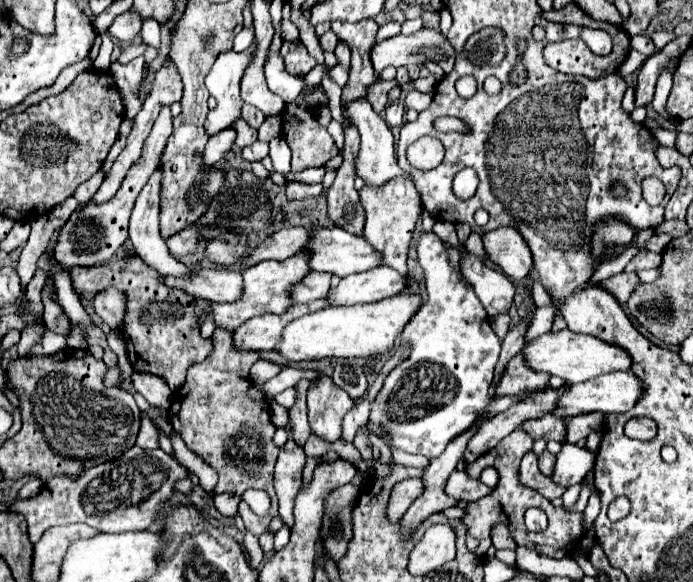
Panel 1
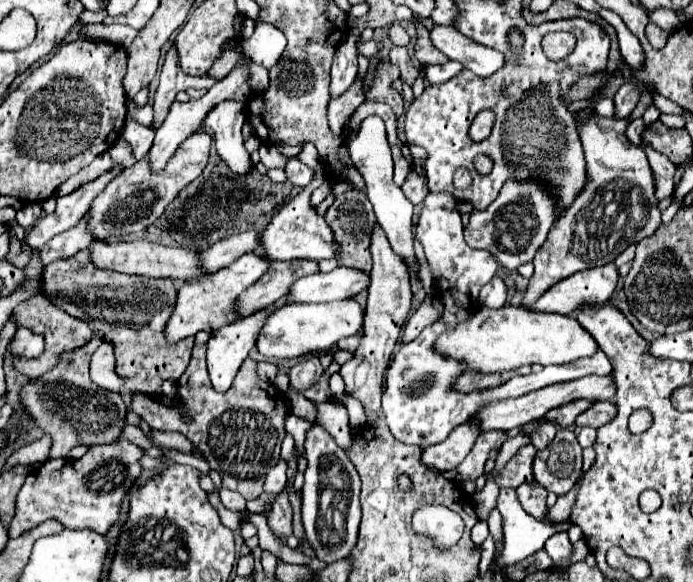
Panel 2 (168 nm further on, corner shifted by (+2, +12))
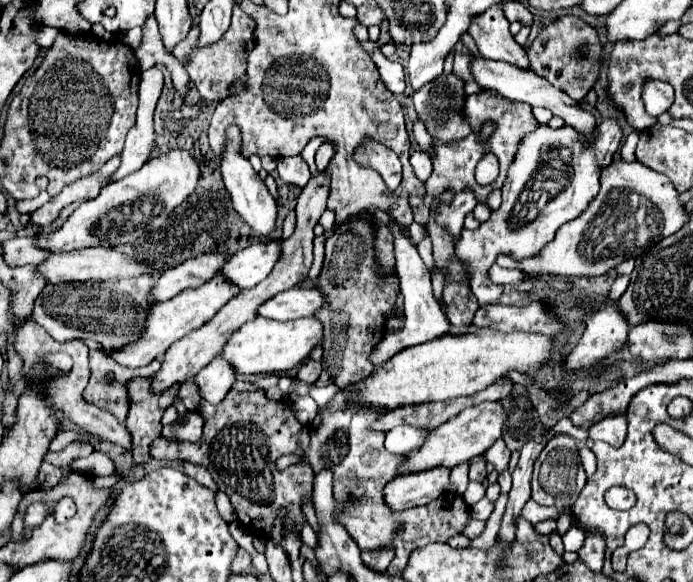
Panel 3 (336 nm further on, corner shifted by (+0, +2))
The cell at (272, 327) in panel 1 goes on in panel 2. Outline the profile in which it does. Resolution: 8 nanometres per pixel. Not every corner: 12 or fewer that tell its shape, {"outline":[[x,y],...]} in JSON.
{"outline":[[274,306],[210,334],[206,362],[216,392],[226,392],[258,328]]}

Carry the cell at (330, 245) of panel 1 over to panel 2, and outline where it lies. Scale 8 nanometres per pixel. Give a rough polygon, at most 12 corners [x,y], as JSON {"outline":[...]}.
{"outline":[[318,168],[310,186],[284,204],[260,232],[262,256],[334,258],[338,244],[310,204],[326,182]]}

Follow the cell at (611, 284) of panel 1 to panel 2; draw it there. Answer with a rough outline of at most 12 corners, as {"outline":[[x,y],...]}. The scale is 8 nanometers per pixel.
{"outline":[[614,264],[582,270],[546,290],[530,310],[574,314],[604,304]]}

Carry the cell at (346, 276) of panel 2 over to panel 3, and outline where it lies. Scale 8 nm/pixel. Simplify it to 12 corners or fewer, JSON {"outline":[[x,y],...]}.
{"outline":[[292,288],[260,306],[258,316],[296,320],[314,316],[328,296]]}

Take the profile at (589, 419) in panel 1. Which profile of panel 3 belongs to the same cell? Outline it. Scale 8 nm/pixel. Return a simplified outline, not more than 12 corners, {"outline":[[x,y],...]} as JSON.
{"outline":[[610,416],[588,430],[594,442],[620,446],[626,438],[626,418]]}

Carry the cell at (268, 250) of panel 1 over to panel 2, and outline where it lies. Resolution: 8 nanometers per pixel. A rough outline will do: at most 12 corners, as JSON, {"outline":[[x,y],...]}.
{"outline":[[254,230],[198,250],[200,272],[218,272],[260,250]]}

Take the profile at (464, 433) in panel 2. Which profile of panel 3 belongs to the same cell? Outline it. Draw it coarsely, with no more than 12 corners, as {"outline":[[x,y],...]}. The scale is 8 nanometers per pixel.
{"outline":[[450,468],[400,474],[386,488],[392,510],[448,492]]}

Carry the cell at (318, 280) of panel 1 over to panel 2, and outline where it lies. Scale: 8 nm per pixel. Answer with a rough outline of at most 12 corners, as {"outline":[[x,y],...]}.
{"outline":[[314,260],[272,262],[238,296],[238,318],[266,310],[294,280],[318,272]]}

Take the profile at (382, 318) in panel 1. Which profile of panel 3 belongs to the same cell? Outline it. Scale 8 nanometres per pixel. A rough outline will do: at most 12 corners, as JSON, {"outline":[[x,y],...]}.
{"outline":[[316,316],[244,324],[222,350],[236,372],[286,372],[324,340]]}

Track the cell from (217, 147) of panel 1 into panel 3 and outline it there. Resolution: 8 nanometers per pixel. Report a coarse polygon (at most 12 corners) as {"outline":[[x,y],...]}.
{"outline":[[188,150],[156,156],[82,202],[50,252],[112,248],[158,230],[196,190]]}

